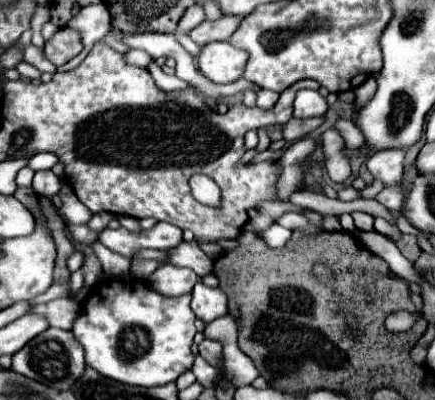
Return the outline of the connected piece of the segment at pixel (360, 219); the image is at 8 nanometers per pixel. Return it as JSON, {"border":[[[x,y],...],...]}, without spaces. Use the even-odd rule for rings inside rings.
{"border":[[[353,212],[351,216],[355,220],[357,230],[361,230],[361,232],[373,232],[373,216],[363,214],[363,212]]]}

